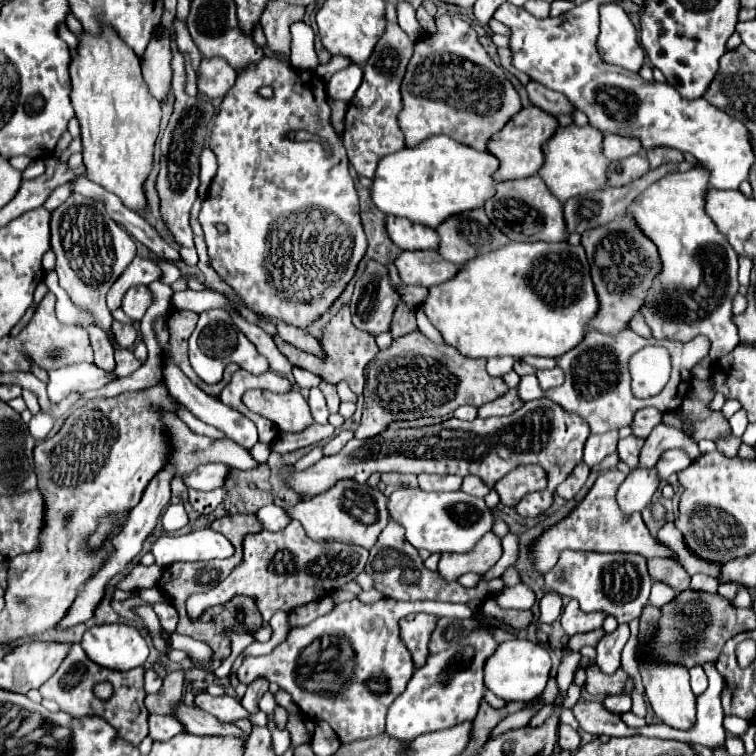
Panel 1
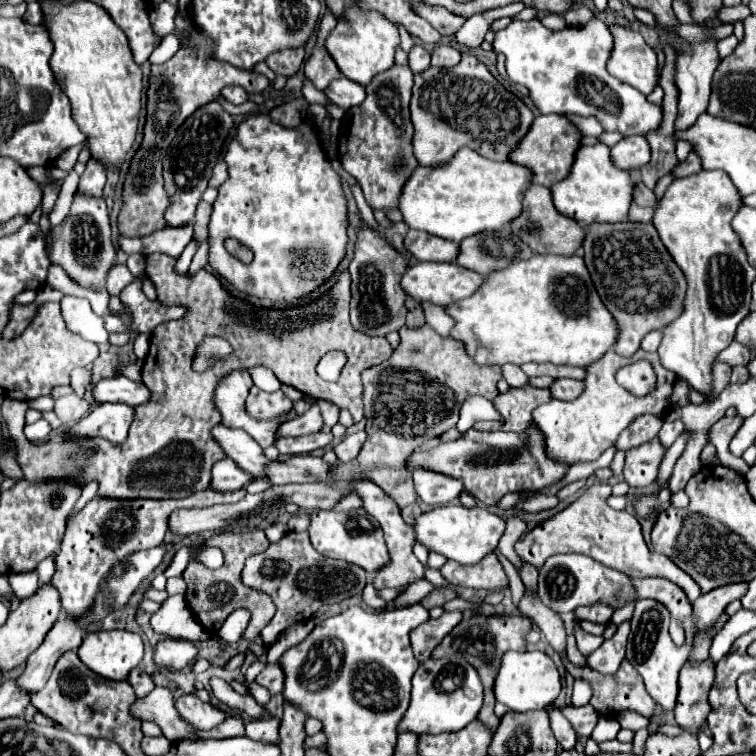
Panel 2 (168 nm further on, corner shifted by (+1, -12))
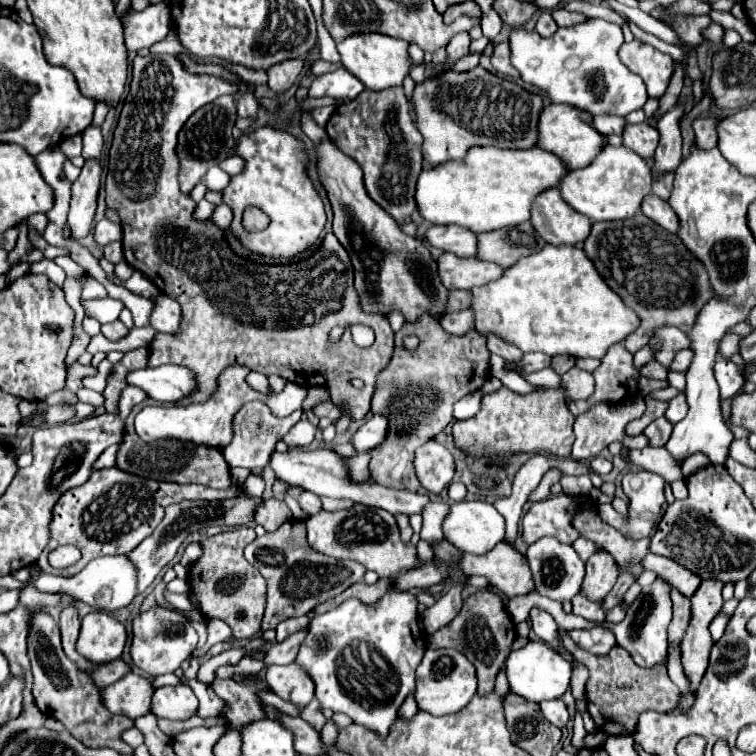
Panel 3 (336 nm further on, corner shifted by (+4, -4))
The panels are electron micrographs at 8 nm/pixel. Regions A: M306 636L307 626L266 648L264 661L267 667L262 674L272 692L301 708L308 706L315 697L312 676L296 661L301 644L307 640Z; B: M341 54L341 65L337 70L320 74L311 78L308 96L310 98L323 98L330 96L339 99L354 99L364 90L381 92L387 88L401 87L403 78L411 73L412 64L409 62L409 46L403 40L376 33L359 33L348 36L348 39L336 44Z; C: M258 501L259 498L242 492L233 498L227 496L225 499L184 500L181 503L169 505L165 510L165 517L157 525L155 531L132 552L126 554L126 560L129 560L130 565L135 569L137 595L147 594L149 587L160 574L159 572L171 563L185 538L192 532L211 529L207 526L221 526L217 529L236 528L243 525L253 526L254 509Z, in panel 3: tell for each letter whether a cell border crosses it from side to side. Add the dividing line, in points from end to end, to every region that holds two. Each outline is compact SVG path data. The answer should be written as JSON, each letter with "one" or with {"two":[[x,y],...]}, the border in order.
{"A":{"two":[[295,661],[287,664],[270,663],[267,666]]},"B":{"two":[[341,65],[354,76],[366,88]]},"C":"one"}

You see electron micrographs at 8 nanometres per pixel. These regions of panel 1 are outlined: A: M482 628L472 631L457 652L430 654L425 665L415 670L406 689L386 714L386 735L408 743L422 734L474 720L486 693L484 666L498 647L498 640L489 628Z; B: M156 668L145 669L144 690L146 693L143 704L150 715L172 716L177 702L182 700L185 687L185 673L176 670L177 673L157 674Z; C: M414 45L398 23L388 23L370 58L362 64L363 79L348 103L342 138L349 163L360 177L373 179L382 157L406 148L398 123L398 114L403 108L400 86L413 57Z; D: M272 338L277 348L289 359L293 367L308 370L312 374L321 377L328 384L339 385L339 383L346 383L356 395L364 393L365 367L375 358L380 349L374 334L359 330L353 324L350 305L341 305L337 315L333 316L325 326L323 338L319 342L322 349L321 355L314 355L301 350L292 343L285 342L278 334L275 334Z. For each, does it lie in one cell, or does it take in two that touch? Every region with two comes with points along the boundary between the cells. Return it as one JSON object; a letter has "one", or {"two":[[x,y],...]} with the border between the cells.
{"A":"one","B":{"two":[[163,675],[161,687],[155,692],[146,693]]},"C":"one","D":"one"}

